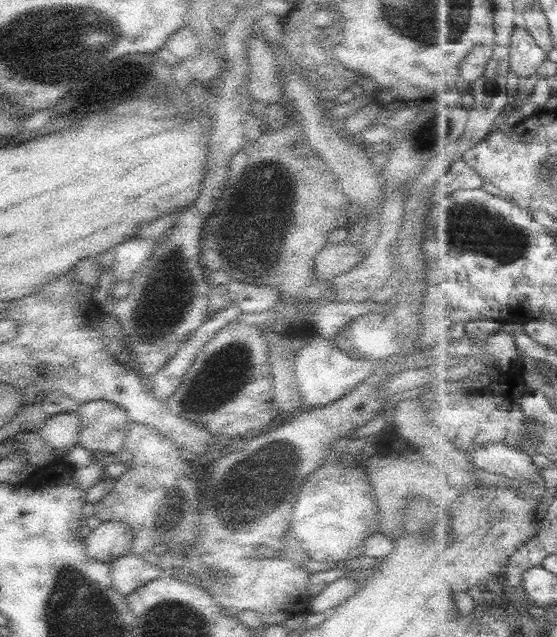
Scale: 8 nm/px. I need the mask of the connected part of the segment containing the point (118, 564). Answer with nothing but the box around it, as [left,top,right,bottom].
[110,554,162,596]

